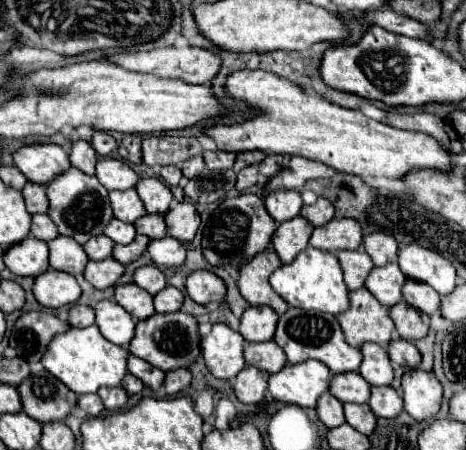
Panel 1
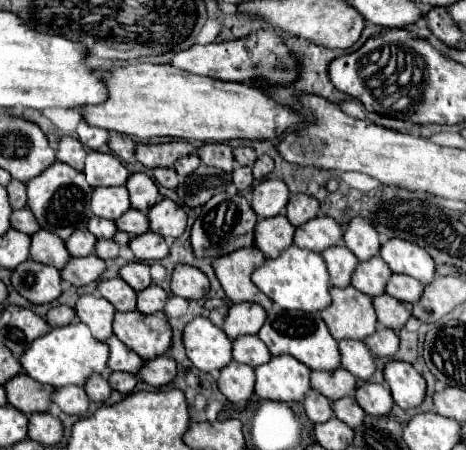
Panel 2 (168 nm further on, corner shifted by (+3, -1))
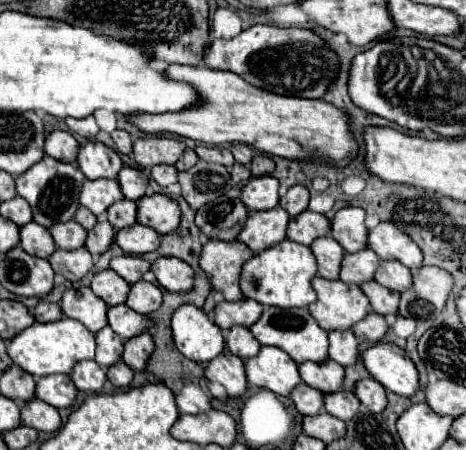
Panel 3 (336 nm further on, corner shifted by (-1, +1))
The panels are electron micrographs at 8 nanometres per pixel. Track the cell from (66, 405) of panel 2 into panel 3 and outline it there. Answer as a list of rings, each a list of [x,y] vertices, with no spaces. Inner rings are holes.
[[[50,374],[36,380],[36,398],[52,404],[54,408],[66,408],[76,398],[74,382],[68,374]]]

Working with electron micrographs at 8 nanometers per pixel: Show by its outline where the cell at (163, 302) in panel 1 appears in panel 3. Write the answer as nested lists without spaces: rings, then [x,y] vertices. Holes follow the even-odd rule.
[[[138,280],[130,286],[130,294],[126,298],[126,306],[130,306],[138,314],[150,314],[162,304],[162,290],[150,282]]]

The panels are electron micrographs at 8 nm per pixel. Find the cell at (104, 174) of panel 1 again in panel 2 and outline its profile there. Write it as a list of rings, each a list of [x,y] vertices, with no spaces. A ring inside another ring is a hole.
[[[90,152],[84,168],[86,180],[90,186],[124,186],[130,172],[128,168],[114,156],[102,152]]]

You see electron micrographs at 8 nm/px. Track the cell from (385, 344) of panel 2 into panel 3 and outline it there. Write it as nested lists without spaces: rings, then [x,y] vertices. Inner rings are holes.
[[[370,312],[364,320],[360,320],[358,324],[352,326],[354,336],[358,334],[360,342],[370,342],[370,344],[380,342],[384,338],[386,330],[388,330],[388,324],[386,324],[384,316],[376,314],[376,312]]]

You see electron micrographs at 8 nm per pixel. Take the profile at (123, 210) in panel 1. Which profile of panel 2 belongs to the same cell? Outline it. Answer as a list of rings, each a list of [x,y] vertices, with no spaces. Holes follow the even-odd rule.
[[[98,186],[94,188],[92,210],[96,216],[106,220],[118,220],[130,210],[130,196],[126,186]]]

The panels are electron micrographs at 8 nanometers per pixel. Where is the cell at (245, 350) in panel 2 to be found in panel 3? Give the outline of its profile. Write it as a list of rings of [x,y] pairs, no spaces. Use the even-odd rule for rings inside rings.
[[[232,326],[226,332],[226,338],[224,340],[226,340],[226,348],[232,354],[240,356],[242,360],[246,360],[248,356],[256,356],[258,354],[258,348],[260,348],[258,340],[254,340],[254,336],[250,336],[248,328],[244,328],[244,326]]]

